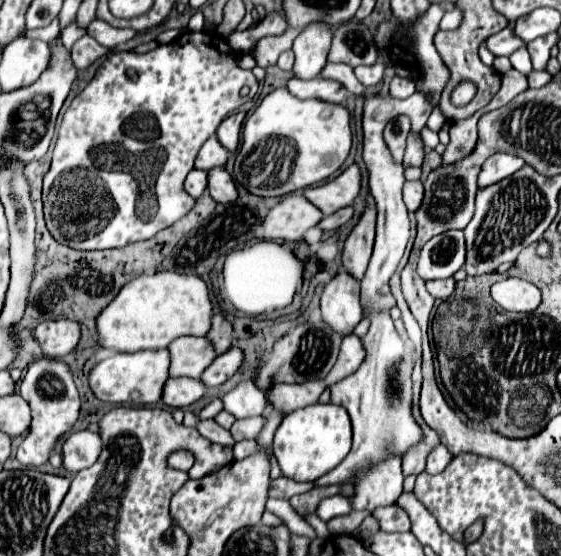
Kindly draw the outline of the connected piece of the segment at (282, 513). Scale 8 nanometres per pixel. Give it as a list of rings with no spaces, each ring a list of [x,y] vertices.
[[[268,498],[265,509],[278,516],[291,532],[297,532],[299,536],[315,538],[315,532],[305,520],[289,504],[290,498]]]

